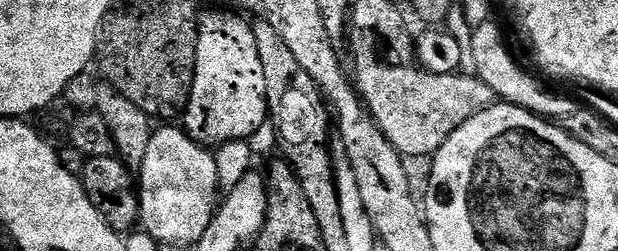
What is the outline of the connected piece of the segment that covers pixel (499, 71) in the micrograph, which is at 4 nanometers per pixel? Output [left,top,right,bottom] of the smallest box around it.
[472,21,577,121]

